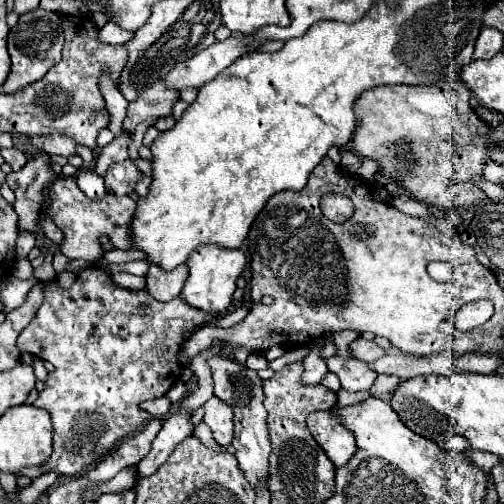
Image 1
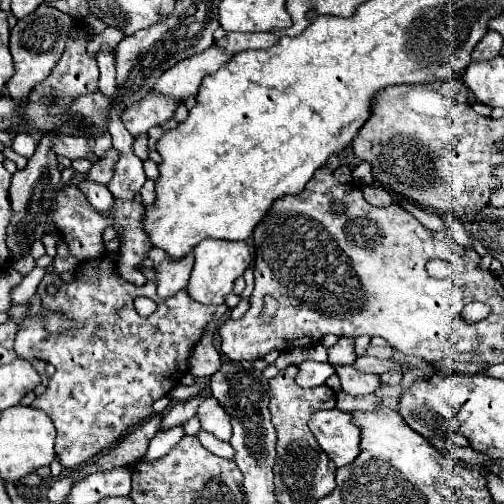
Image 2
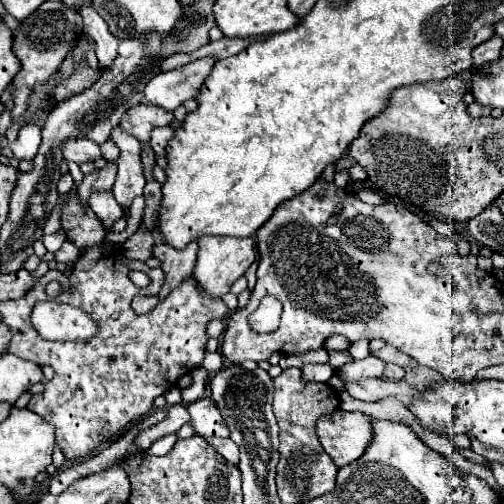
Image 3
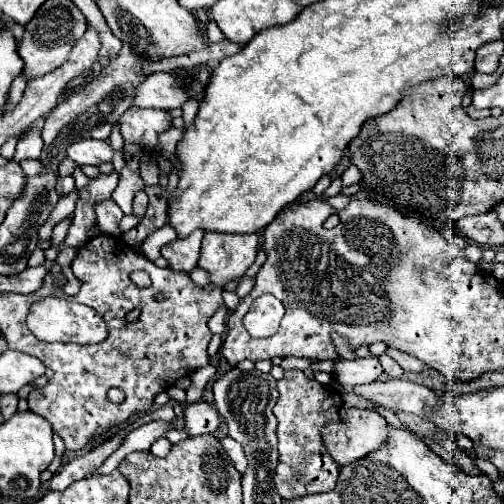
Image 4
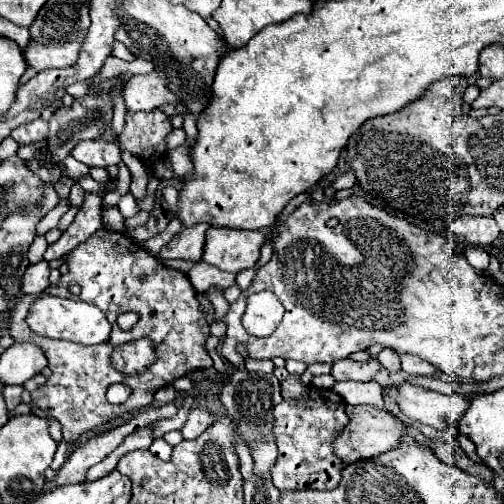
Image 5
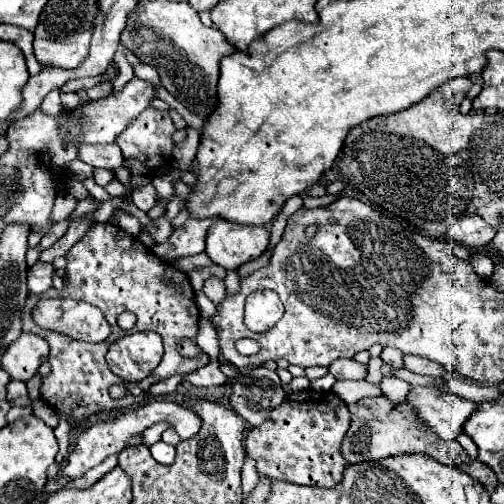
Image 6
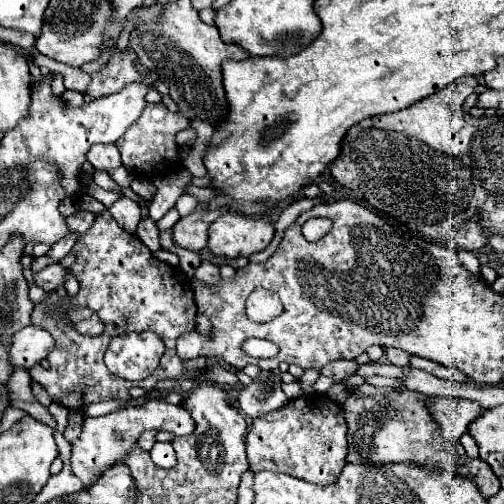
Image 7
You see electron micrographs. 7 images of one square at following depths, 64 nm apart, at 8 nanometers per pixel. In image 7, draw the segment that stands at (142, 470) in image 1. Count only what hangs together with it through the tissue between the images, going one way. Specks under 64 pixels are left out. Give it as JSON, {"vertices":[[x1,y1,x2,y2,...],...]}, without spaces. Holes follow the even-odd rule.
{"vertices":[[156,442,150,450,152,462,160,468,174,468,176,466,176,452,170,442]]}

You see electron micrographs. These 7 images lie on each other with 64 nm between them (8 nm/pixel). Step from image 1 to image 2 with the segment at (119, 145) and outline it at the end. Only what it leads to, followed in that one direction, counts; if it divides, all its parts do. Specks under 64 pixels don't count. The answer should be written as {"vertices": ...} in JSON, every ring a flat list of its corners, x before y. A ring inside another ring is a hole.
{"vertices":[[112,148,110,152,106,152,106,156,98,164,94,164,90,168,90,172,86,174,86,180,90,178,96,184,108,184,108,180,112,180,112,172,114,172,116,160,118,160,118,152]]}

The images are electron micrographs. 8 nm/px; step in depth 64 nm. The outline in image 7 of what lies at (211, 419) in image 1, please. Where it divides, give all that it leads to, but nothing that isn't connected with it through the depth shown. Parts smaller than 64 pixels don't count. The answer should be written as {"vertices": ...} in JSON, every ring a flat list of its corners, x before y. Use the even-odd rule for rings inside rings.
{"vertices":[[148,400,144,406,126,406,118,412,98,418,86,416,82,436,72,446,72,472,82,480,86,490,92,488,106,468,122,462,124,456,136,448,140,434,146,430,166,430,174,436,186,436,194,430,194,420,184,408,160,400],[118,436,122,436,122,440,118,440]]}

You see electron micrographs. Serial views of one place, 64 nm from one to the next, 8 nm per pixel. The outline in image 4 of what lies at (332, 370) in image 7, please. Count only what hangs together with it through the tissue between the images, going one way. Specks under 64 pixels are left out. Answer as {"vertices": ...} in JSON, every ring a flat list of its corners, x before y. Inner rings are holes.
{"vertices":[[376,356,370,358,356,358,356,360,338,360,334,364,334,380,344,386,358,386,370,384,382,374,382,366]]}

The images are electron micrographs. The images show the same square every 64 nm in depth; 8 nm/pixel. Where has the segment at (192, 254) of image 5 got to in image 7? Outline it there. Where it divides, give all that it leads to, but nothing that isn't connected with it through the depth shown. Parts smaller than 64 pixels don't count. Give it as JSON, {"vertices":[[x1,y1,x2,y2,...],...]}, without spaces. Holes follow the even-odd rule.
{"vertices":[[196,208,192,214,180,218,172,228,176,244,188,250,202,250,208,244,208,226,224,212,228,212,228,208,218,208,218,210]]}

